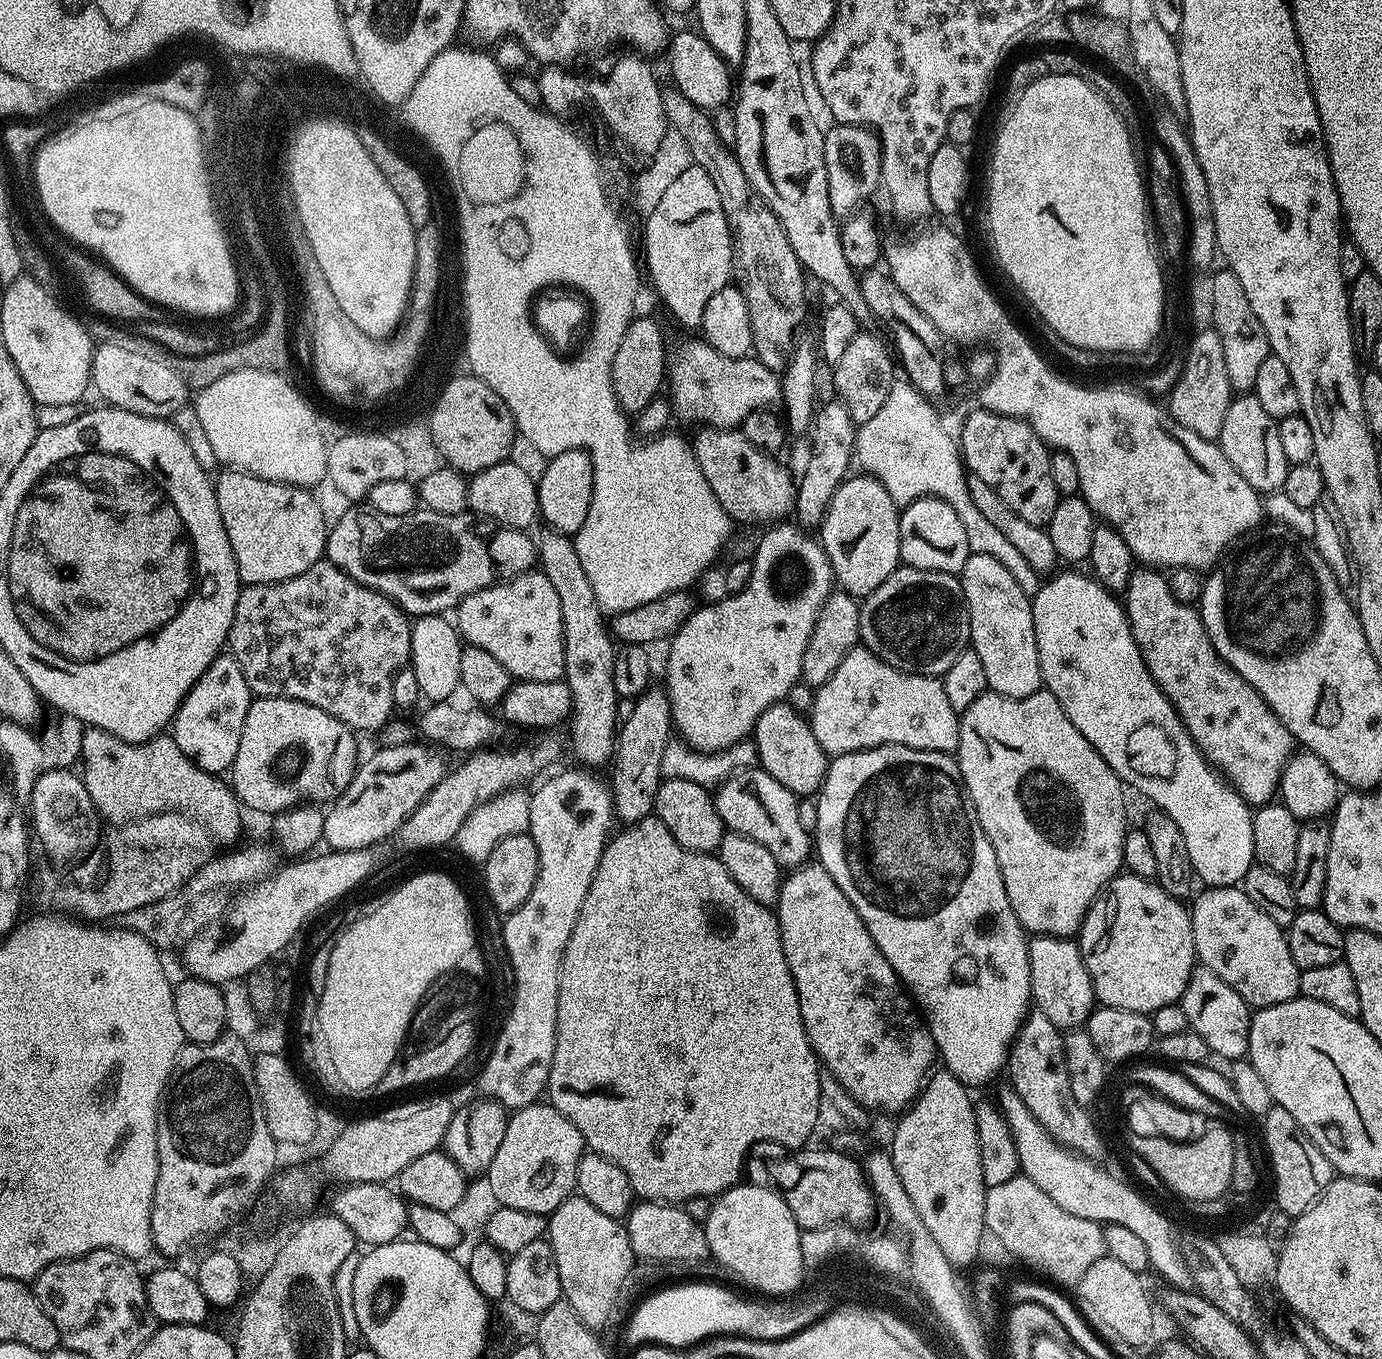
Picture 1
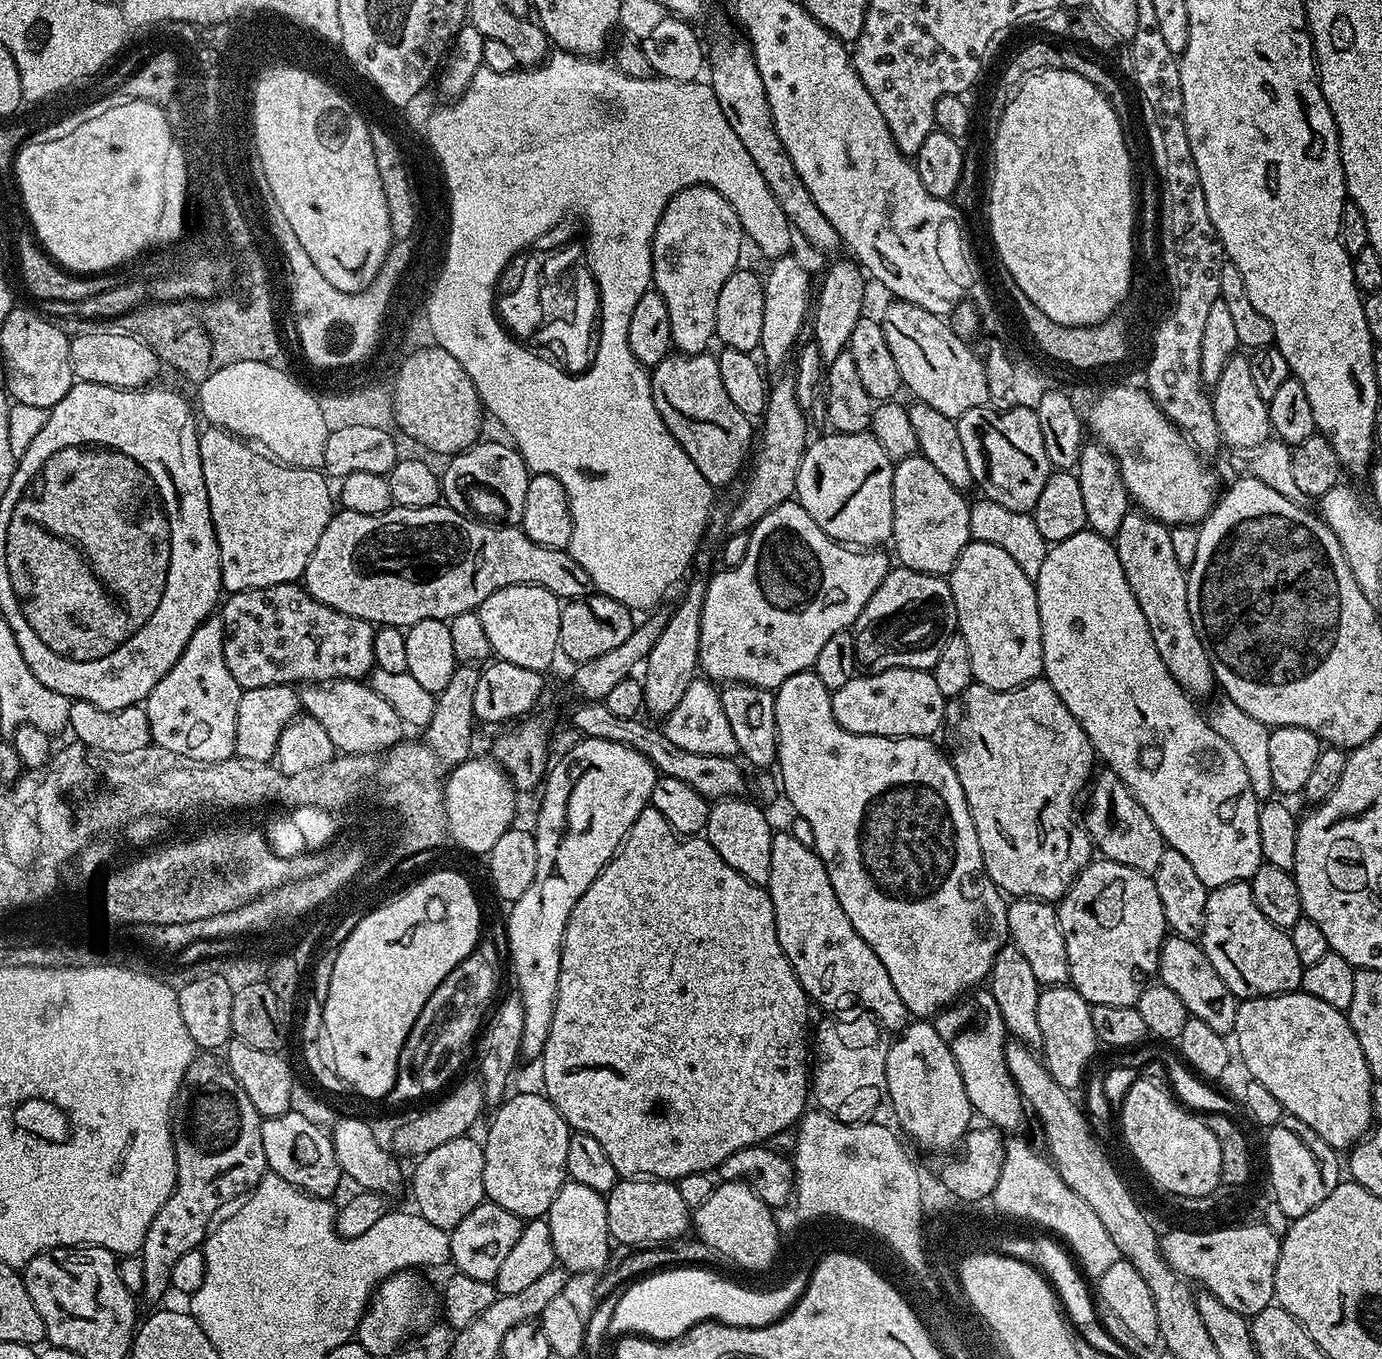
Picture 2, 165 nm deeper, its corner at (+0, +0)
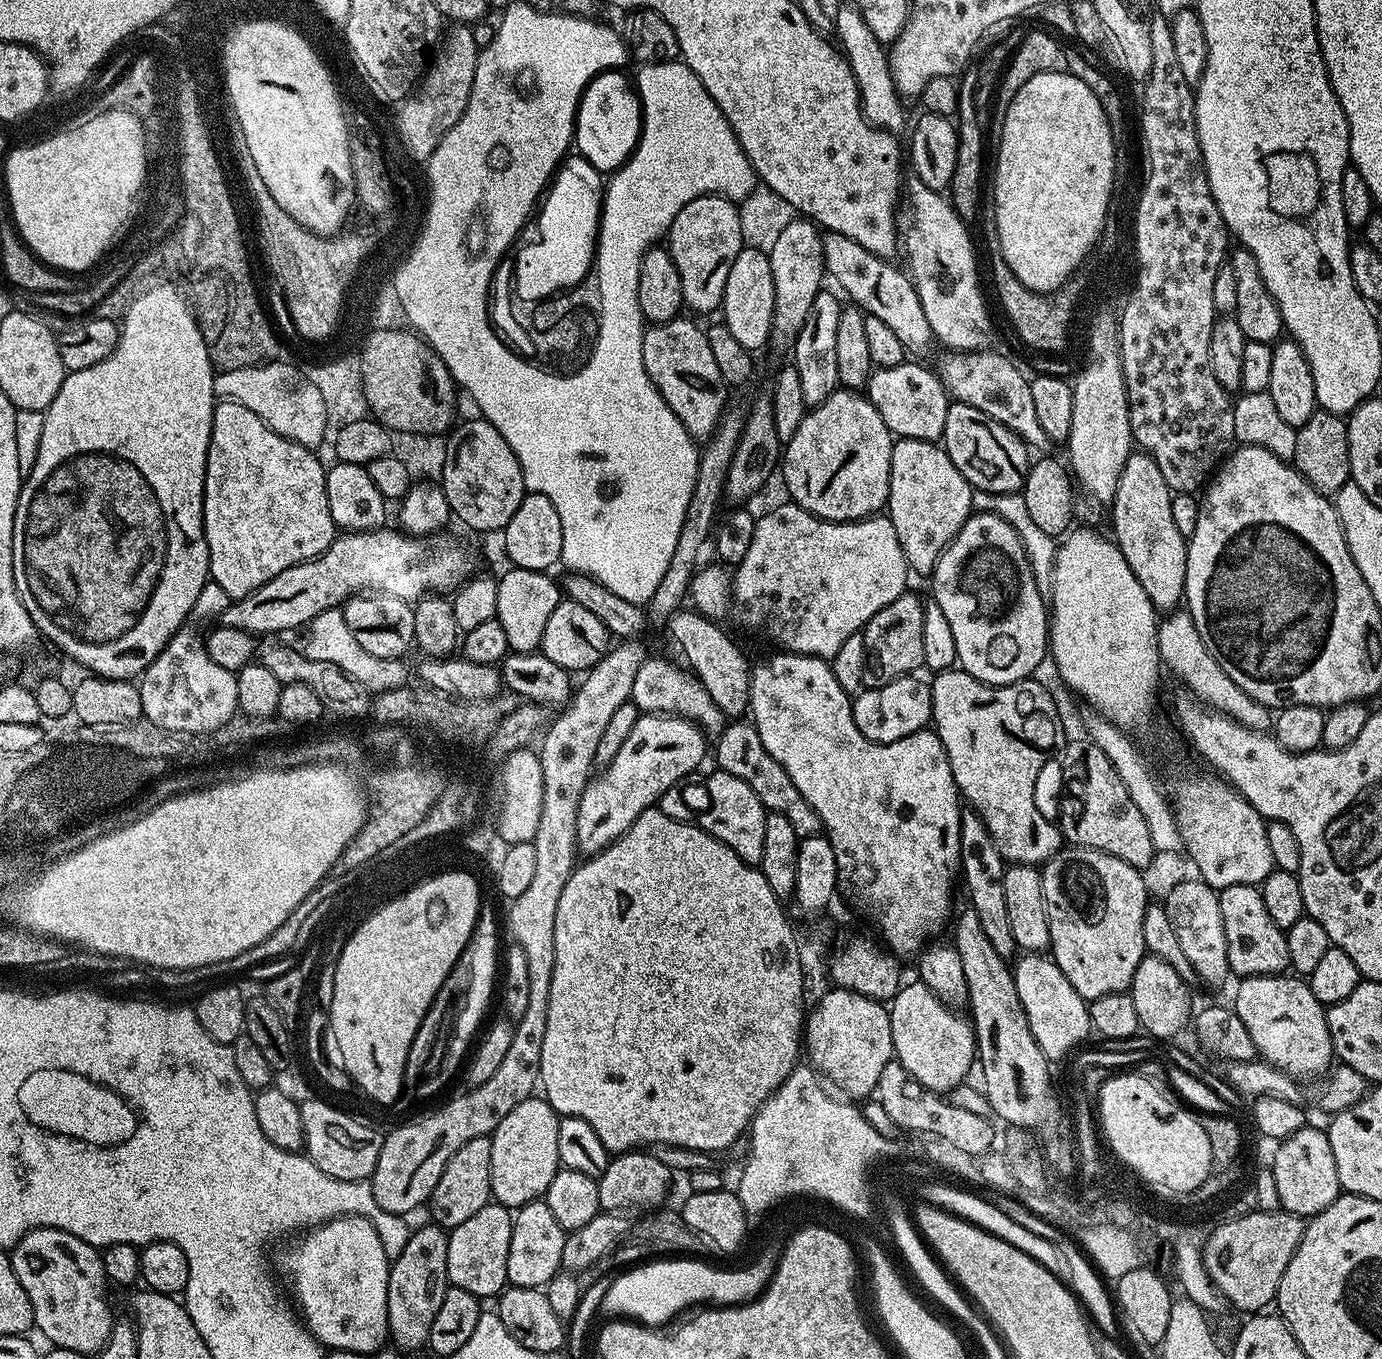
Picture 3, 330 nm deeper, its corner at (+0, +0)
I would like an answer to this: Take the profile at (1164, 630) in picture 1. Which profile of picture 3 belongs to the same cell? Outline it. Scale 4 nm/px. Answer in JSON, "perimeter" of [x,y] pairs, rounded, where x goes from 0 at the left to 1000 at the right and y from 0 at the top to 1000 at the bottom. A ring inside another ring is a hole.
{"perimeter":[[[822,331],[815,343],[812,343],[812,352],[809,352],[809,361],[803,372],[804,394],[812,405],[812,411],[818,414],[821,425],[826,428],[829,440],[838,449],[850,448],[857,441],[860,399],[852,393],[852,386],[847,376],[849,364],[848,360],[844,358],[844,352],[841,352],[841,346],[838,346],[838,340],[830,333]]]}

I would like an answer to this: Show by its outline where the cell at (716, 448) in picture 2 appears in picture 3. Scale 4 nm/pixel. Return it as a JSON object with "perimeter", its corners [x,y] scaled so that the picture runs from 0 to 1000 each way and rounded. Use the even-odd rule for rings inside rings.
{"perimeter":[[[490,234],[478,238],[469,238],[465,249],[465,266],[473,284],[482,293],[482,299],[491,305],[493,313],[501,322],[515,320],[521,307],[525,302],[525,283],[514,258],[512,245],[501,235]]]}

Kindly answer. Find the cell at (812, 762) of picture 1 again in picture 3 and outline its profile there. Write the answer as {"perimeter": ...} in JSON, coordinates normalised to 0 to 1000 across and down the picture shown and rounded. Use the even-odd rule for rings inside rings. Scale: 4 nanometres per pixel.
{"perimeter":[[[490,449],[482,457],[484,467],[489,470],[489,474],[495,482],[494,488],[497,489],[501,497],[508,502],[511,511],[517,514],[520,522],[522,522],[525,528],[538,528],[543,521],[544,504],[543,488],[541,489],[541,484],[538,483],[538,478],[520,462],[522,460],[519,457],[514,456],[503,449],[495,450]]]}

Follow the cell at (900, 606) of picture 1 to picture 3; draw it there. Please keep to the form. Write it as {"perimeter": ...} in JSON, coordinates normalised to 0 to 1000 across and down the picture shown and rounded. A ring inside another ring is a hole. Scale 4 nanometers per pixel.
{"perimeter":[[[656,434],[644,446],[638,446],[632,455],[630,455],[628,460],[624,463],[624,467],[628,479],[628,488],[630,494],[640,497],[640,501],[648,500],[649,497],[662,495],[669,488],[667,484],[667,455],[669,454],[669,442],[665,442]]]}

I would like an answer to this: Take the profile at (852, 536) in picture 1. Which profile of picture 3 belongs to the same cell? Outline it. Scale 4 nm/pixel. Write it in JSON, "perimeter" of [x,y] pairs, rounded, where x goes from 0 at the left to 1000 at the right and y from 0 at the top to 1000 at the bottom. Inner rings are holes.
{"perimeter":[[[606,287],[601,290],[601,293],[598,293],[598,296],[595,296],[590,300],[585,300],[585,304],[580,308],[580,313],[577,313],[577,316],[575,319],[575,322],[572,322],[566,330],[566,347],[567,344],[567,356],[570,358],[570,362],[574,369],[578,371],[580,374],[582,374],[585,377],[588,377],[590,380],[593,380],[596,383],[624,383],[627,380],[635,379],[642,372],[643,364],[644,364],[644,334],[647,322],[645,316],[641,313],[641,311],[638,311],[638,305],[635,305],[635,302],[631,298],[627,291],[623,290],[619,287]]]}

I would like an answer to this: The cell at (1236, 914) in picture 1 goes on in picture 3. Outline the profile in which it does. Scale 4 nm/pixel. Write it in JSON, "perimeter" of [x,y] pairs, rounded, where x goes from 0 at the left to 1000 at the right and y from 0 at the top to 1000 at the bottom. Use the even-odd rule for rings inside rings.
{"perimeter":[[[894,650],[882,654],[884,667],[884,681],[887,684],[889,712],[895,719],[922,718],[933,712],[933,699],[931,699],[930,684],[922,681],[919,672],[913,664],[911,653],[907,650]]]}

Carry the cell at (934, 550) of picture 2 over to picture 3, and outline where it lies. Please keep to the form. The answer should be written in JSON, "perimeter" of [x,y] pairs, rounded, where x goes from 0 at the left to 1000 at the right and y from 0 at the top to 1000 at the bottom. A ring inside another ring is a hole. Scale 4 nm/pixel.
{"perimeter":[[[653,322],[649,323],[646,326],[645,333],[644,334],[644,364],[641,372],[641,379],[645,383],[648,391],[650,392],[650,399],[653,399],[653,408],[656,408],[656,414],[661,422],[674,422],[674,419],[677,417],[677,411],[682,408],[683,403],[690,397],[693,390],[696,390],[696,387],[700,383],[700,380],[704,379],[704,377],[705,360],[703,357],[699,355],[699,352],[696,352],[693,343],[690,343],[690,340],[687,340],[687,337],[683,333],[682,329],[679,326],[673,324],[655,324]]]}

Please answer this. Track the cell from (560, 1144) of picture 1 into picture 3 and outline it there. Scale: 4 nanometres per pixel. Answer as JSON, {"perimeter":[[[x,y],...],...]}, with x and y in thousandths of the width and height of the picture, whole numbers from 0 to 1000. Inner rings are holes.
{"perimeter":[[[393,808],[375,811],[356,832],[355,843],[355,873],[356,883],[373,890],[385,883],[396,881],[398,870],[407,857],[404,852],[404,829],[406,822]]]}

